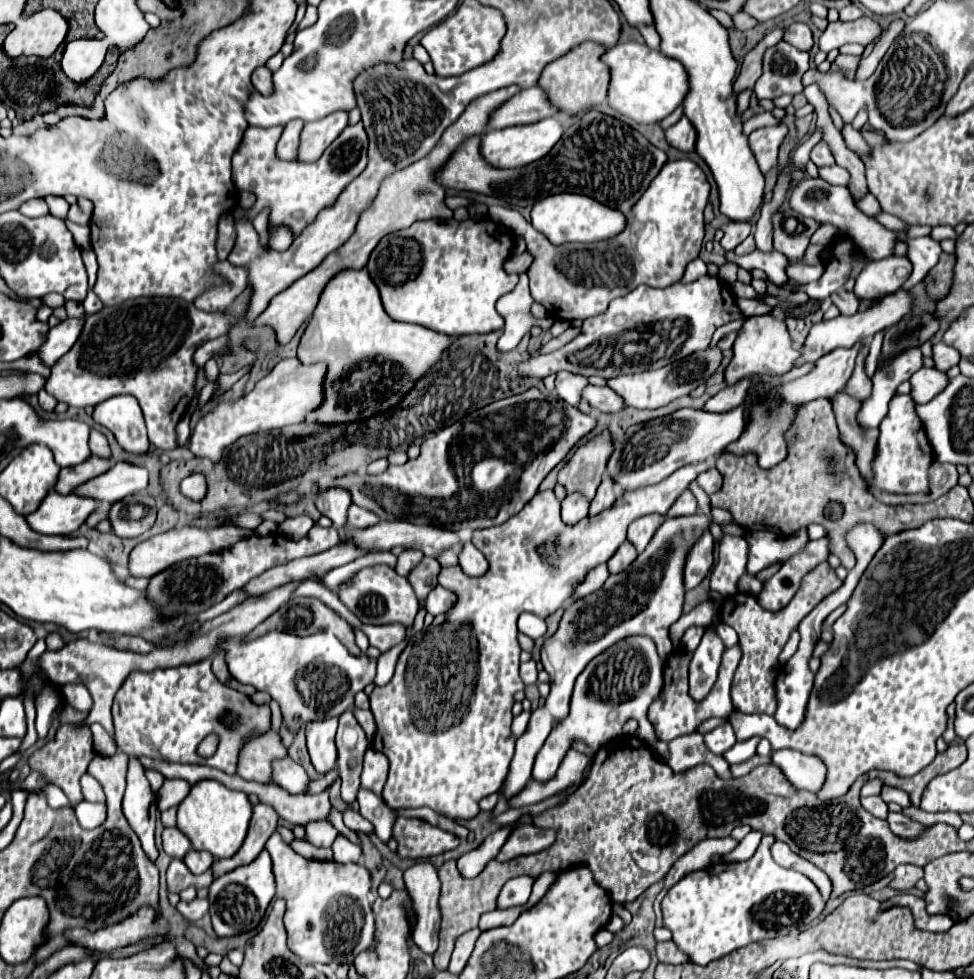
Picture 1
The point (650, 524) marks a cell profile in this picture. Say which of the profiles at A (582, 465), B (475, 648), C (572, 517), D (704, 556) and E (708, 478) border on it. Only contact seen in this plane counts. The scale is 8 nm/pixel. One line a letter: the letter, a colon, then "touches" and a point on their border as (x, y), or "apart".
A: apart
B: touches (638, 518)
C: apart
D: apart
E: apart

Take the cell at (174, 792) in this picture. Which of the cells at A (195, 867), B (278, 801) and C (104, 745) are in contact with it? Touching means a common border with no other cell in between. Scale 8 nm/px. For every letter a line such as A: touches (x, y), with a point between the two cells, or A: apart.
A: apart
B: apart
C: apart

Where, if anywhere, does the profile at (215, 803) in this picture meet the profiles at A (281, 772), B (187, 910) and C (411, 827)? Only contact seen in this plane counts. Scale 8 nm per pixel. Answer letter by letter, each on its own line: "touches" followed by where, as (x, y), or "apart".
A: apart
B: apart
C: apart

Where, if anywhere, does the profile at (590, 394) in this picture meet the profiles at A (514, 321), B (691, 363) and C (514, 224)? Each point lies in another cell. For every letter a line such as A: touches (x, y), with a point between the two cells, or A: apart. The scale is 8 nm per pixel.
A: apart
B: touches (618, 394)
C: apart

